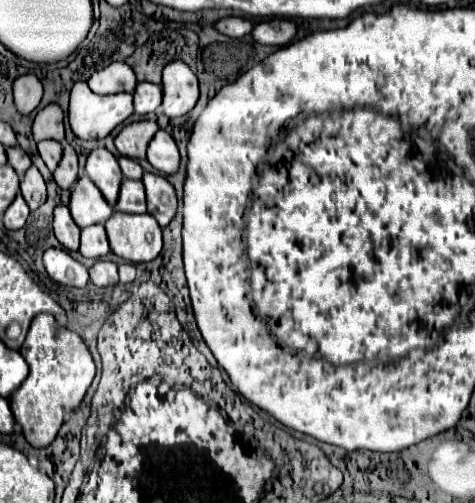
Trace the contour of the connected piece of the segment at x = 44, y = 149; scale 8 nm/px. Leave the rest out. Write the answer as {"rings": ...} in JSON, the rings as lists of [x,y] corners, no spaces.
{"rings":[[[42,140],[42,142],[38,142],[38,152],[40,152],[42,160],[46,162],[48,170],[54,172],[56,166],[60,164],[60,158],[62,158],[62,146],[54,140]]]}

